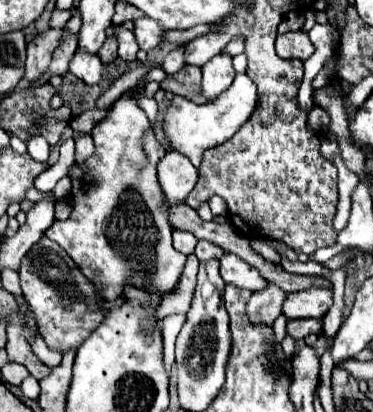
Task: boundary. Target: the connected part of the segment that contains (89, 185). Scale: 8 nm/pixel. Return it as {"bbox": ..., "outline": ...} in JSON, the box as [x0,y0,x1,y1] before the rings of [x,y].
{"bbox":[45,69,187,301],"outline":[[[151,69],[133,89],[125,91],[109,109],[107,117],[93,127],[95,153],[83,163],[75,161],[69,167],[69,177],[73,181],[71,187],[73,211],[69,219],[56,220],[45,231],[45,235],[53,239],[57,245],[61,245],[71,259],[81,259],[83,275],[97,285],[105,301],[115,301],[117,297],[125,295],[127,285],[165,297],[175,291],[187,261],[187,255],[179,253],[171,245],[173,227],[169,225],[169,207],[165,203],[165,193],[161,193],[161,185],[157,181],[157,163],[163,157],[165,147],[157,141],[145,111],[137,103],[137,93],[143,89],[143,83],[149,81],[161,83],[165,77],[167,73],[163,69]]]}

